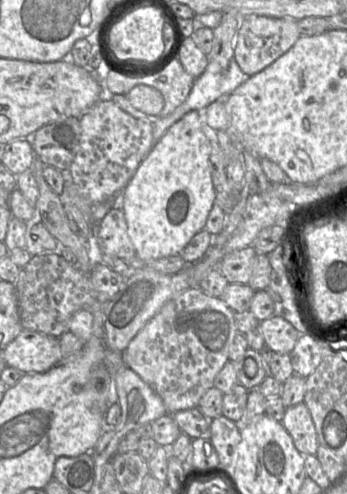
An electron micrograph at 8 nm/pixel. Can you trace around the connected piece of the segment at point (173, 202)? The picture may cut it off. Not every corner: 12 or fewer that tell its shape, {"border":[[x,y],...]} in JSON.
{"border":[[199,111],[120,195],[143,261],[180,255],[216,195]]}

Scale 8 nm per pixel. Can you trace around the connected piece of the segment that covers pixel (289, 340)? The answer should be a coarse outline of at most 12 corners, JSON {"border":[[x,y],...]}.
{"border":[[280,316],[260,321],[266,349],[290,354],[302,333]]}

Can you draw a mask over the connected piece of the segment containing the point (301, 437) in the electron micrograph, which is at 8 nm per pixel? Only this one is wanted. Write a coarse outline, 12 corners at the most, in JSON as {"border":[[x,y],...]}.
{"border":[[304,402],[286,408],[281,422],[300,453],[319,446]]}

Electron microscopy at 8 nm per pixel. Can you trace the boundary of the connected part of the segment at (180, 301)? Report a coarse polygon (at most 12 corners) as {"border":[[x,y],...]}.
{"border":[[189,288],[122,352],[167,413],[229,361],[235,311]]}

